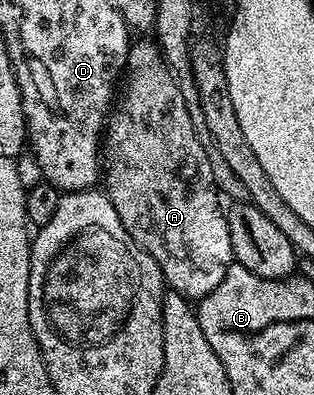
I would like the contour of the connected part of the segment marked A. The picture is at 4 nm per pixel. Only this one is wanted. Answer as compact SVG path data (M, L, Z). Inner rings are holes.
M147 39L136 40L127 53L121 92L101 134L101 173L105 181L107 177L105 192L117 211L117 219L121 219L125 231L157 263L164 282L183 297L198 299L209 295L225 279L225 271L233 263L233 243L229 243L224 206L219 206L215 173L207 158L208 146L197 128L192 106L191 109L187 106L188 98L179 90L158 44L151 39L143 40Z

